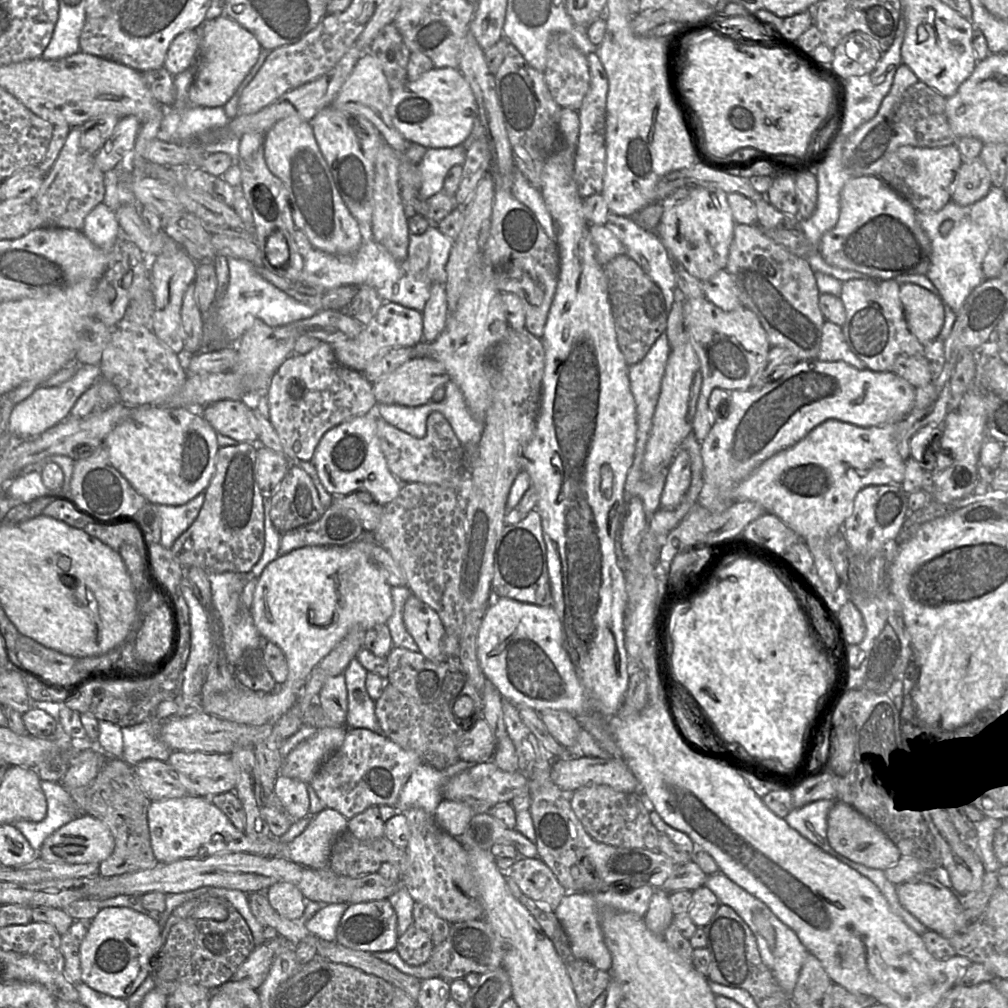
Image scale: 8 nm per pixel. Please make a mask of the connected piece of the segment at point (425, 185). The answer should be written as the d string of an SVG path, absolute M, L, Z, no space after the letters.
M463 145L427 149L417 164L421 175L419 193L427 199L442 191L447 172L454 165L462 165L466 153L467 149Z

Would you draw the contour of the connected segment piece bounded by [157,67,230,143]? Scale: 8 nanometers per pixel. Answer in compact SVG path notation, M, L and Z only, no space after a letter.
M194 67L173 76L175 102L162 120L157 138L164 142L189 142L213 129L227 126L229 118L223 107L202 107L190 104L188 90L194 79Z

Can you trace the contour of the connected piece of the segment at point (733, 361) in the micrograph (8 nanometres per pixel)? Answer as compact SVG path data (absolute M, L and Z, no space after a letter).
M704 297L686 300L684 310L685 327L699 359L702 374L693 434L699 442L703 442L714 425L713 414L709 409L711 392L715 388L727 392L748 390L772 346L758 317L745 306L733 311L724 311Z

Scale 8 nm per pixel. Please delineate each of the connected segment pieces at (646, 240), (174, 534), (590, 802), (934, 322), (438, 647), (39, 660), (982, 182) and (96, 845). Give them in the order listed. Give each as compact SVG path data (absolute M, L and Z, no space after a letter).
M613 213L608 215L605 227L624 245L626 254L659 286L665 299L667 312L670 312L674 301L674 290L677 287L675 274L670 262L670 253L656 232L643 229L631 217L618 216Z
M201 492L183 505L158 505L162 546L170 549L176 539L192 525L201 510L204 499L205 494Z
M604 784L581 787L570 794L571 806L586 832L596 841L614 847L645 848L644 836L652 824L646 796L617 791Z
M909 283L900 286L899 296L910 332L922 345L937 339L945 318L941 297Z
M412 594L404 604L402 615L406 630L421 654L433 662L446 661L448 658L442 649L446 632L437 613Z
M23 634L17 637L15 653L22 670L37 673L58 685L72 685L85 674L75 669L75 657L47 648Z
M980 158L963 162L952 188L951 201L966 207L984 198L992 186L989 171Z
M80 813L43 842L38 856L48 862L61 864L100 864L112 854L114 847L115 841L109 828L99 819Z

